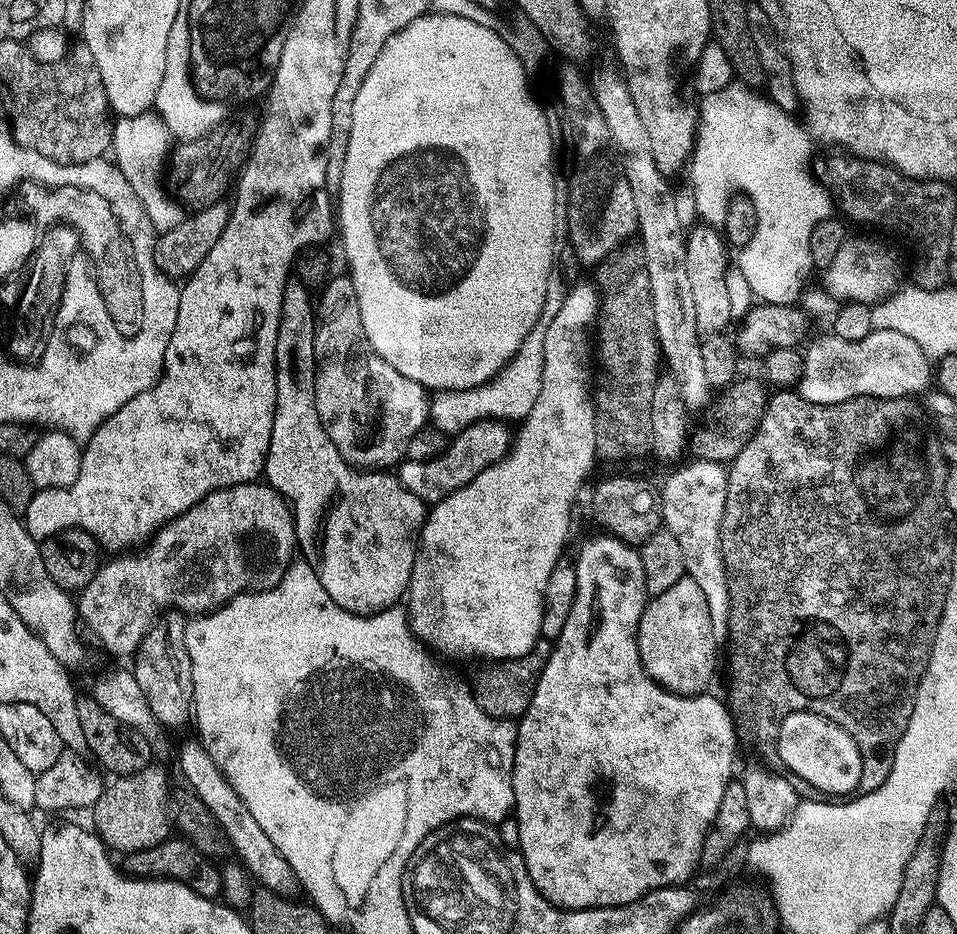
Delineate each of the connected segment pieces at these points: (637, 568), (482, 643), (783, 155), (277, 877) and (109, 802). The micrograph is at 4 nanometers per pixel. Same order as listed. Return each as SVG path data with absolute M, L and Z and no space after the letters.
M599 535L586 541L581 546L580 553L574 556L578 590L574 606L570 610L570 618L566 618L562 634L552 645L546 670L542 670L542 678L538 678L538 686L534 690L534 698L530 698L530 706L516 724L512 781L516 803L514 817L520 839L518 851L526 862L526 870L534 886L555 908L613 908L634 902L659 888L687 885L701 867L702 842L714 822L714 814L718 814L718 805L722 802L726 786L734 779L732 767L736 764L736 728L732 725L732 716L724 709L723 702L715 700L712 694L679 696L666 691L661 684L650 678L650 674L646 674L636 641L646 603L642 558L633 545L626 544L615 536Z
M595 283L572 284L567 289L562 308L555 315L547 327L545 340L545 368L542 370L542 390L539 391L538 400L534 403L527 417L519 425L518 433L514 438L514 445L508 455L494 466L482 470L474 482L462 486L454 494L442 498L437 504L431 505L427 509L424 517L424 527L420 529L420 539L416 549L416 561L412 577L408 583L406 593L406 611L408 613L408 623L412 625L412 632L420 639L420 643L429 649L440 652L457 652L460 656L484 656L485 661L509 660L518 658L531 650L537 640L541 639L540 627L542 626L542 610L544 609L544 591L546 582L550 579L550 570L565 555L564 543L570 539L568 523L574 518L572 512L572 499L576 496L576 491L584 484L584 479L588 476L588 471L592 468L592 463L598 460L598 453L595 450L595 406L594 399L594 372L588 367L594 364L594 348L588 345L588 331L593 331L600 315L600 294Z
M739 82L728 84L722 90L718 90L714 94L706 94L700 96L698 103L700 105L700 127L696 137L696 149L692 151L692 159L690 161L690 169L692 168L692 200L696 203L696 212L700 216L704 216L708 212L708 204L717 204L723 206L732 199L734 194L743 194L751 198L754 202L754 210L758 210L758 226L754 230L754 238L750 238L750 242L745 248L739 249L740 264L738 270L743 277L746 278L747 285L753 292L757 301L766 304L796 304L799 301L800 291L804 288L804 279L807 278L808 272L813 271L810 262L810 234L814 230L814 226L818 226L818 222L829 219L830 200L826 195L825 189L814 179L813 173L810 171L810 160L808 164L808 136L796 124L788 124L790 120L789 113L782 111L777 104L772 103L765 95L759 94L751 88L745 88Z
M192 738L181 746L180 753L176 756L176 764L184 775L183 783L192 789L195 796L202 798L202 802L206 802L206 810L210 810L210 814L218 818L218 826L226 830L226 838L230 838L233 853L237 857L240 855L239 863L247 868L248 875L253 881L259 887L269 888L275 892L295 893L292 891L297 891L298 888L296 876L290 870L288 863L276 853L276 847L270 842L270 838L266 838L266 830L262 830L262 826L254 822L254 814L246 810L246 802L238 798L234 786L230 786L222 770L218 770L214 758L210 758L210 754L199 739Z
M149 766L129 776L115 777L111 782L105 783L104 792L98 802L92 805L90 815L93 824L91 827L105 849L113 853L127 854L158 846L174 832L167 774L160 768Z

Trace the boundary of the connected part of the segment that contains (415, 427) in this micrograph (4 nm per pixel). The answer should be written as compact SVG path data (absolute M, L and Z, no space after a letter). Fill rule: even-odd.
M347 274L333 275L318 296L314 398L330 442L338 446L344 460L361 470L399 465L410 438L430 420L430 400L424 387L398 374L370 346L362 330L352 277Z

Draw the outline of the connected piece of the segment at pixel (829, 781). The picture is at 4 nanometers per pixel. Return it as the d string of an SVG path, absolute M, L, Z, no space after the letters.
M810 711L788 714L780 722L774 751L788 772L798 774L803 781L822 790L825 796L842 798L859 789L864 773L861 751L848 732L821 715Z

